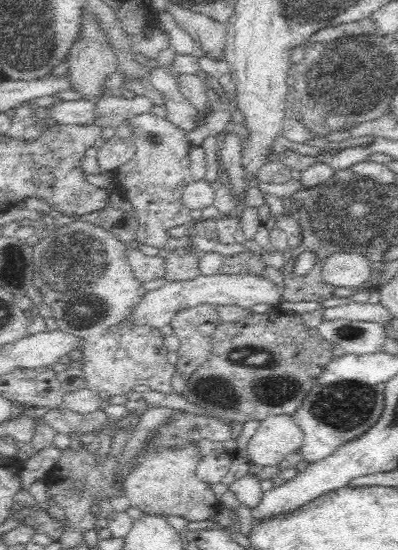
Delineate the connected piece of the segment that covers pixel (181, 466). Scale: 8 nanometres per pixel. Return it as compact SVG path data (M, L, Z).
M168 420L147 431L138 458L128 476L123 477L121 490L129 498L130 505L144 514L179 515L187 521L205 521L215 516L220 506L211 487L197 478L197 466L202 460L199 447L196 440L171 448L156 445L154 437L165 424L168 424Z

